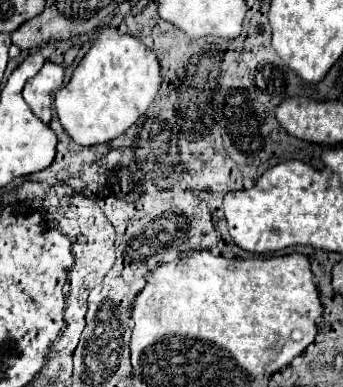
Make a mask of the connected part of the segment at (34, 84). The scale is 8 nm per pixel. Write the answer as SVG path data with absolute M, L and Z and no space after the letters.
M46 61L44 67L40 69L40 73L36 77L32 77L22 91L32 113L38 119L42 119L44 123L50 123L50 119L52 119L54 93L62 85L64 85L64 67Z

